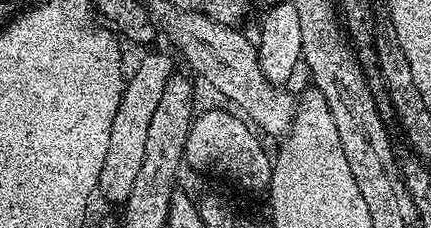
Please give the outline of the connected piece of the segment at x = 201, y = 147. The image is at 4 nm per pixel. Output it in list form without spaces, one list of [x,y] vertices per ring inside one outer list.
[[[207,110],[204,114],[202,111],[191,119],[183,149],[186,165],[195,170],[208,170],[211,174],[228,174],[243,186],[256,186],[266,191],[271,184],[272,155],[263,151],[260,135],[250,125],[238,113],[227,110]]]

